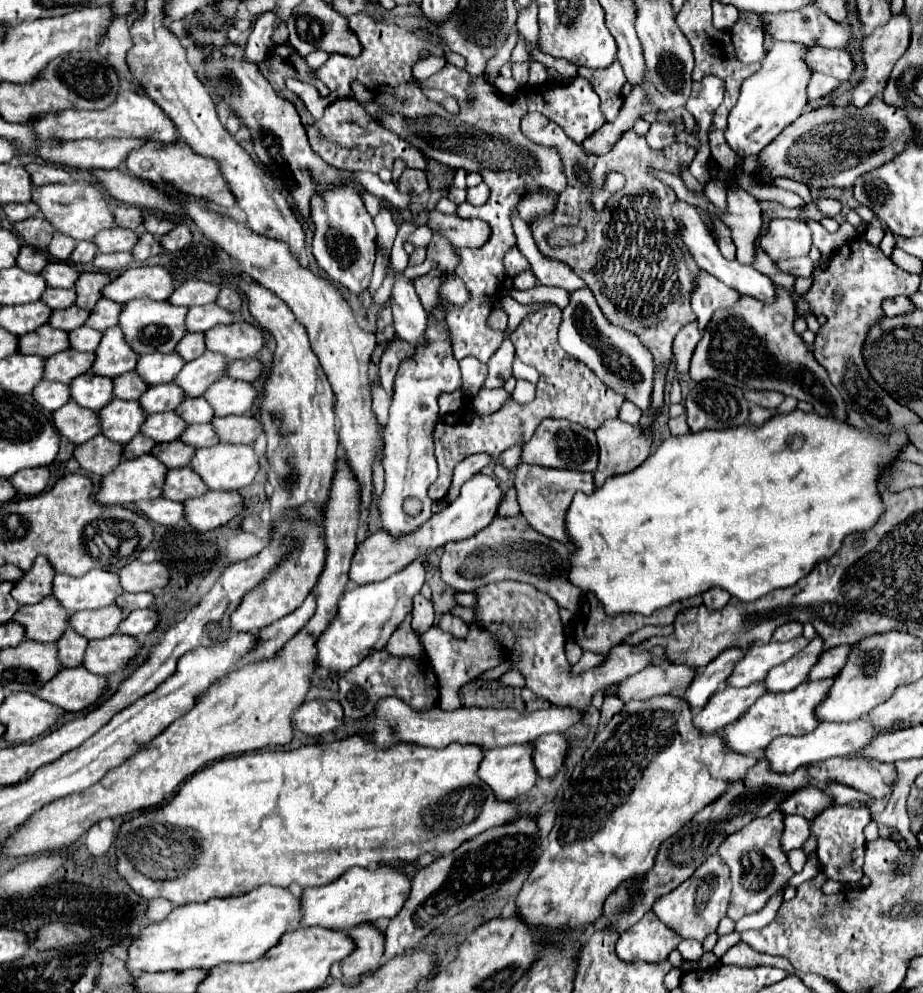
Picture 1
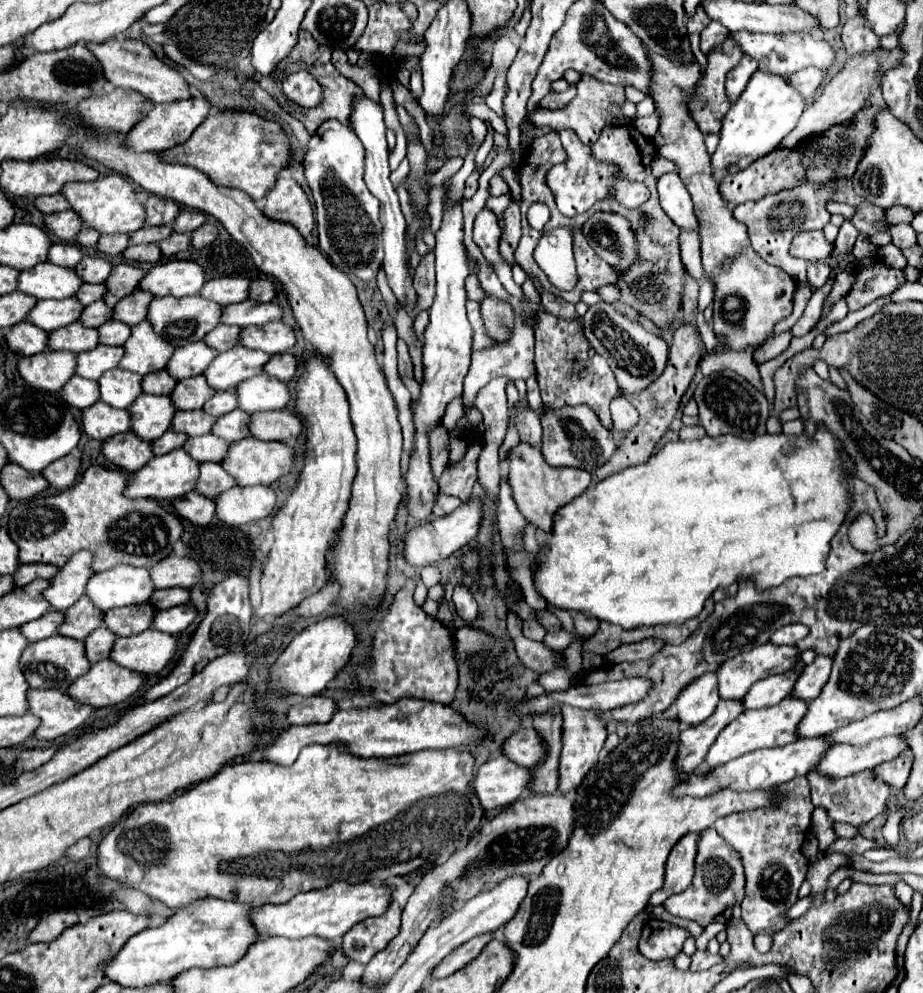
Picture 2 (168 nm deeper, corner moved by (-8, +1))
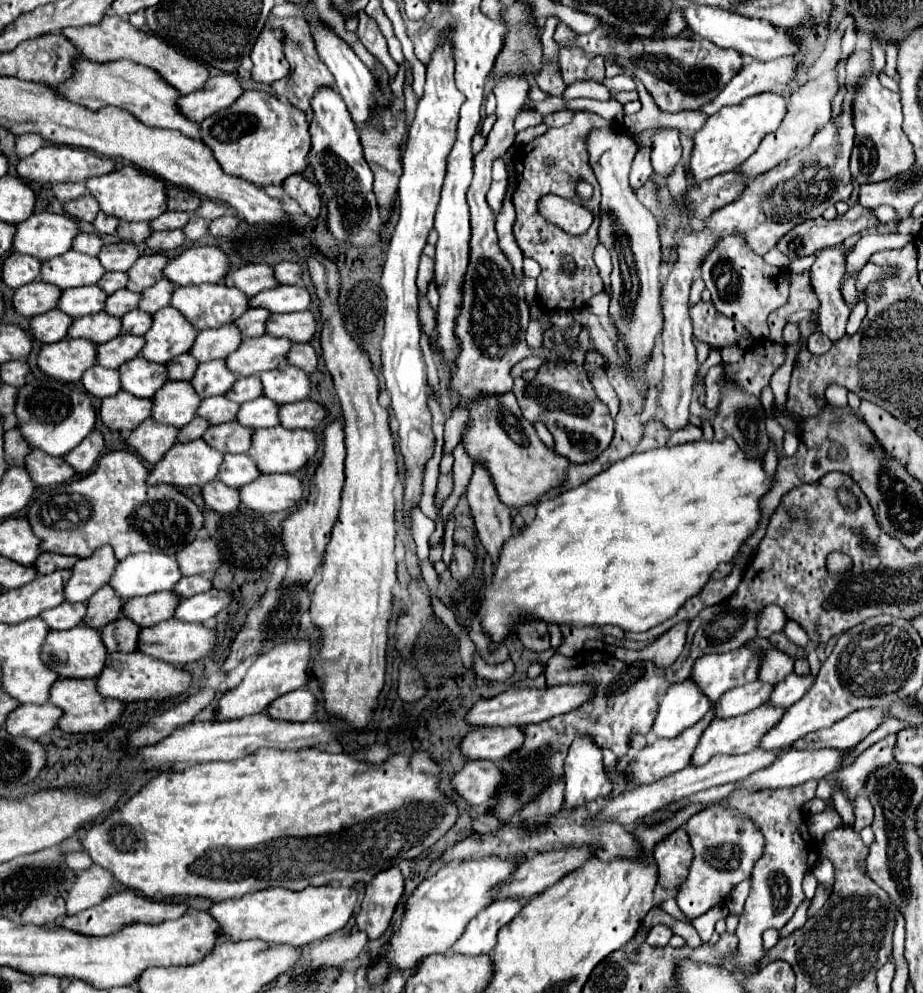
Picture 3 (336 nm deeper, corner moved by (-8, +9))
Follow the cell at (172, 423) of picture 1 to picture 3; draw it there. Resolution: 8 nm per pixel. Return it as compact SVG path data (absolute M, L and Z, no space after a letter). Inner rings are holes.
M206 397L198 407L198 417L204 417L212 425L218 425L218 423L236 419L238 409L240 405L236 405L234 401L228 401L228 397Z

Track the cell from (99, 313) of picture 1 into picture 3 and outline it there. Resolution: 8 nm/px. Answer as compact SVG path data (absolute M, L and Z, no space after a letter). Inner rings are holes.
M168 279L158 281L156 285L152 285L150 289L142 291L142 301L140 301L140 309L148 311L148 313L156 313L162 307L170 305L170 297L172 297L172 289L176 289L176 285Z

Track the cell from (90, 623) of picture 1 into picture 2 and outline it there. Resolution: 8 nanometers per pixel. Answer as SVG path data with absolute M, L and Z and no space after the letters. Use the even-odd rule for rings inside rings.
M144 603L144 605L128 605L124 609L106 611L102 621L118 637L128 637L128 635L146 631L150 627L152 613L154 613L154 607L148 605L148 603Z

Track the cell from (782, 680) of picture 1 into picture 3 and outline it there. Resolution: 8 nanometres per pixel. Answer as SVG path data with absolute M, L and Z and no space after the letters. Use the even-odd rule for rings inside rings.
M752 681L748 685L730 689L728 693L724 693L724 697L720 697L716 703L712 703L714 717L728 719L728 717L748 713L748 711L764 705L764 701L768 701L772 689L774 689L772 685L764 685L760 681Z

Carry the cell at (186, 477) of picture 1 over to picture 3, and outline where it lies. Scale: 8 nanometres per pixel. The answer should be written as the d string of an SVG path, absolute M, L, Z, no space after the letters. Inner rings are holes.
M226 455L218 479L224 481L230 487L240 489L244 483L256 481L260 477L260 469L254 465L254 461L248 455Z

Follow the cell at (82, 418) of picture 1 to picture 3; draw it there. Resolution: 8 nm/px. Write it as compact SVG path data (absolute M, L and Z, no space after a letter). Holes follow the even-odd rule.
M118 391L112 397L102 399L100 417L106 427L116 431L132 431L152 413L152 399L132 397L132 393Z

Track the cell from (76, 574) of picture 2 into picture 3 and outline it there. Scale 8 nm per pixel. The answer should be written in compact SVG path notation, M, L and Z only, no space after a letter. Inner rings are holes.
M104 545L98 551L94 551L94 555L80 559L72 567L72 577L64 589L66 601L70 601L70 603L88 601L88 597L92 597L92 593L96 593L96 589L104 587L110 581L114 569L116 569L116 563L118 561L116 561L110 545Z

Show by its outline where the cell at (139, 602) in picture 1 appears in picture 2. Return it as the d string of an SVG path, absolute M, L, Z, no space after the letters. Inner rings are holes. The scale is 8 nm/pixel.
M174 587L174 589L156 589L148 603L154 605L154 609L168 609L168 607L186 603L188 597L190 597L188 589L180 589L180 587Z

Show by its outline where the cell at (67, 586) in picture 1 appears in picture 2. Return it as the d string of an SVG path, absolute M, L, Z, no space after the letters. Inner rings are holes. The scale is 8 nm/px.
M118 565L104 573L94 573L86 585L86 595L100 611L146 603L152 591L154 585L148 569L132 565Z

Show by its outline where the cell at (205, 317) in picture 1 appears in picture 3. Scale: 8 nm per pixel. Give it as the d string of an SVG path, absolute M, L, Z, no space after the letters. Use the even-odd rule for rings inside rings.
M292 285L292 287L278 287L258 293L250 299L250 307L266 307L272 313L292 313L292 311L306 311L312 303L308 289Z

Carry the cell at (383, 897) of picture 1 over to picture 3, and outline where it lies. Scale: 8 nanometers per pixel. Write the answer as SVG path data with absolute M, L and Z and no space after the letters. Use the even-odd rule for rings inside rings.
M306 887L302 891L290 889L264 889L248 893L236 901L214 903L208 913L218 923L218 933L222 939L244 941L244 939L262 939L268 943L286 943L302 947L306 943L324 939L326 935L342 929L348 919L354 915L358 903L358 893L352 887Z

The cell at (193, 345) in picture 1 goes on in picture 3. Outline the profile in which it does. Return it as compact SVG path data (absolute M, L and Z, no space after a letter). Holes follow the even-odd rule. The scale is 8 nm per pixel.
M248 309L238 321L236 325L240 325L240 331L246 335L246 337L258 337L258 335L264 335L266 329L266 319L268 319L268 309Z

